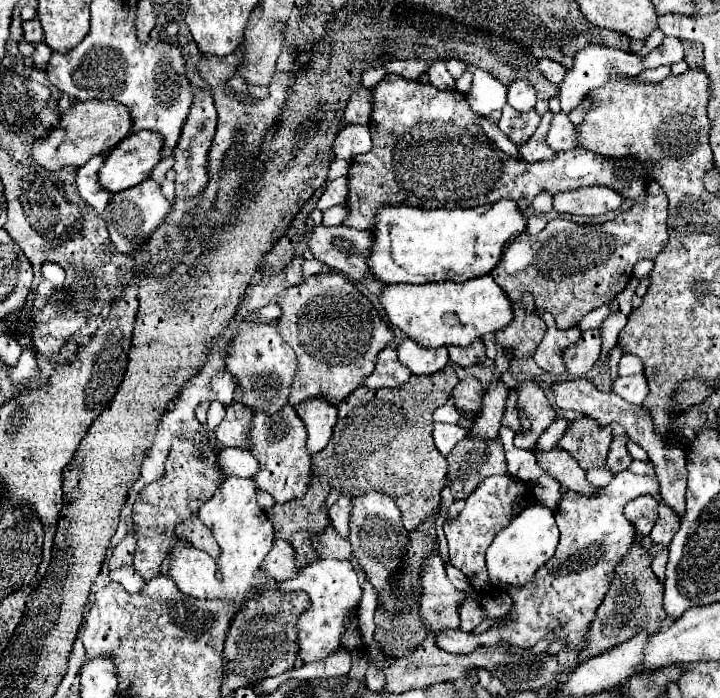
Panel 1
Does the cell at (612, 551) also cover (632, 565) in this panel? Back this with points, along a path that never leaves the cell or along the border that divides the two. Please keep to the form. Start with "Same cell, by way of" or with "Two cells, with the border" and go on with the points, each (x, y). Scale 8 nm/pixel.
Two cells, with the border (589, 632), (591, 624), (595, 620), (597, 608), (603, 603), (611, 587), (615, 568), (625, 559), (625, 556), (637, 540)

